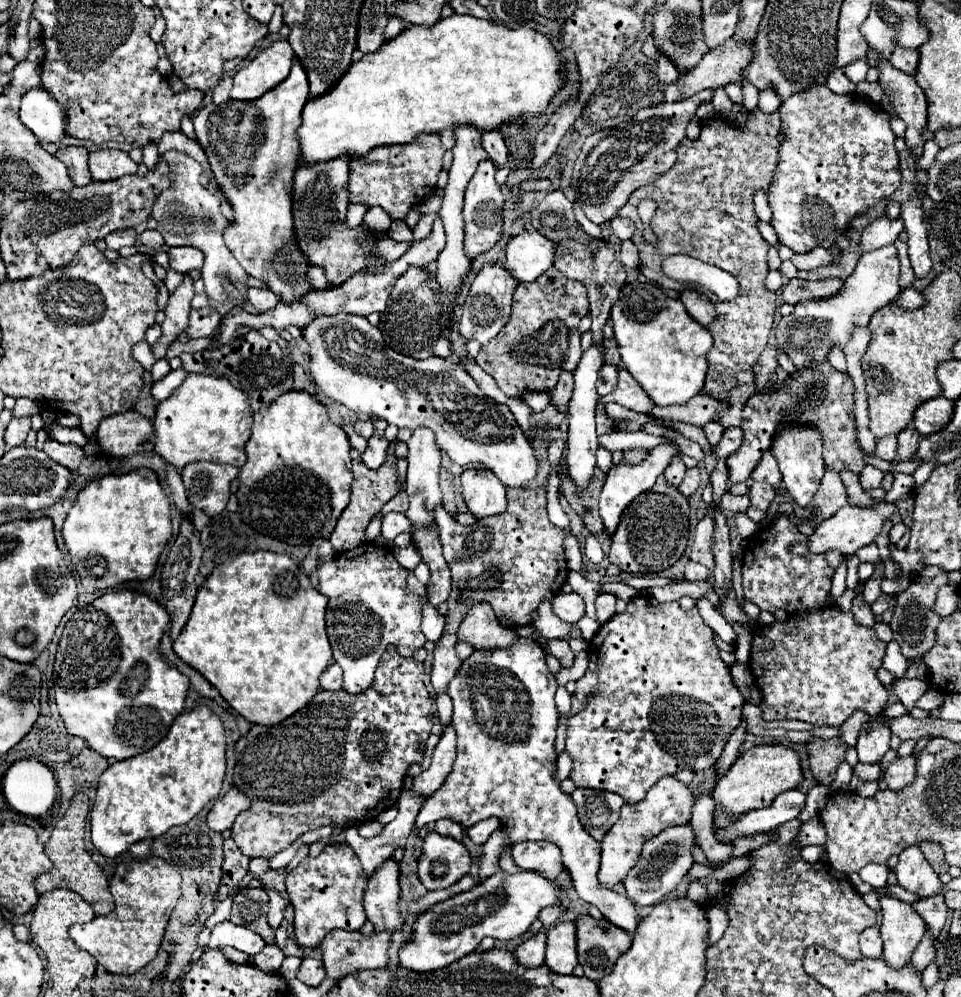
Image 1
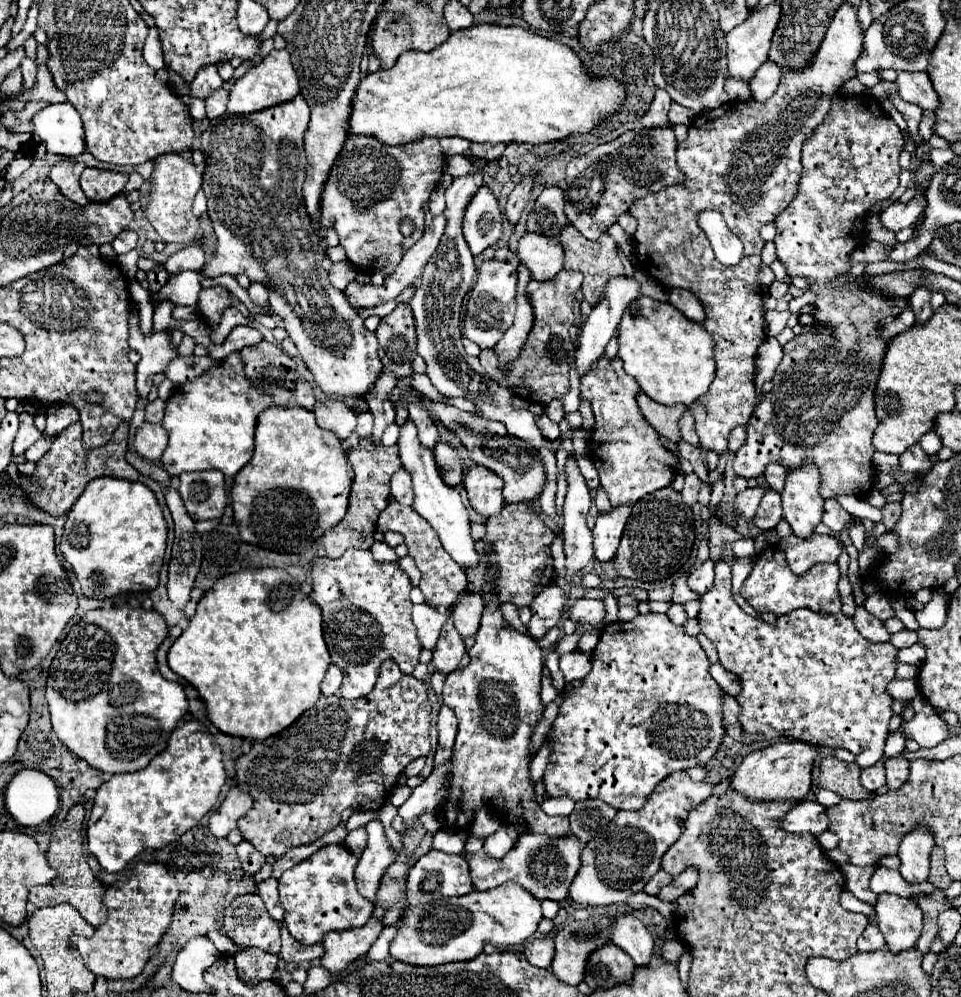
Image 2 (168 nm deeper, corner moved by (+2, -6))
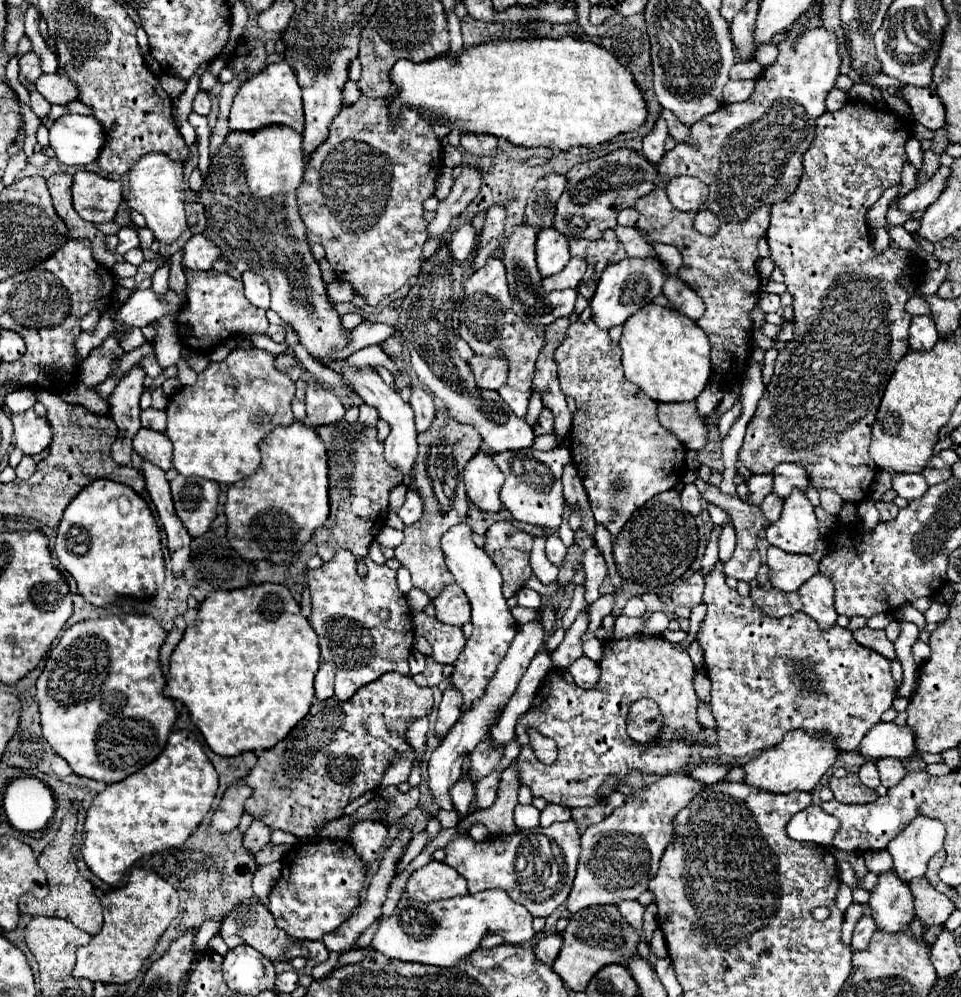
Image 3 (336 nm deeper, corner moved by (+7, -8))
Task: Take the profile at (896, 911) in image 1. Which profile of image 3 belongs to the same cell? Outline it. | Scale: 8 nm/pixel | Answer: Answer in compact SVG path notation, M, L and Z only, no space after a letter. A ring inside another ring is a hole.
M893 870L881 872L877 886L871 890L869 910L877 928L885 932L899 932L909 928L915 916L909 884L903 882Z

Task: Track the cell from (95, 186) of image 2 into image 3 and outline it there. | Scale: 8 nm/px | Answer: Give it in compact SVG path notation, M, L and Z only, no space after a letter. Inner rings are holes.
M87 170L75 172L71 192L73 208L83 220L91 224L111 222L123 202L121 182L103 178Z

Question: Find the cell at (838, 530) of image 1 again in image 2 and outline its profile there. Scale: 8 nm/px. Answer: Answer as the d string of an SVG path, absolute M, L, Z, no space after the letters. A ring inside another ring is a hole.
M816 532L810 538L788 536L780 546L794 574L802 574L818 562L836 562L842 552L842 540L838 536L822 536Z

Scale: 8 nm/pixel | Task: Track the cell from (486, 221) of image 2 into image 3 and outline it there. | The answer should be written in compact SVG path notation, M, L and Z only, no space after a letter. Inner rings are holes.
M471 222L463 224L453 236L451 236L451 242L449 242L449 252L453 256L453 260L457 262L465 262L473 248L475 248L475 228L471 226Z

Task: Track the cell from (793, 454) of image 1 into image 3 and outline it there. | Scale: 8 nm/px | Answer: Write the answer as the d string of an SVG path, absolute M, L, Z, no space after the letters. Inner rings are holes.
M803 492L785 498L781 518L767 528L769 544L789 554L813 554L819 540L817 518Z

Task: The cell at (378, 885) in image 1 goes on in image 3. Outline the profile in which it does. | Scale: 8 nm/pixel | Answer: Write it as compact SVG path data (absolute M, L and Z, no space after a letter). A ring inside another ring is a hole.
M357 820L351 824L347 838L353 844L353 848L357 848L357 854L369 866L377 858L383 842L387 838L387 826L383 822Z

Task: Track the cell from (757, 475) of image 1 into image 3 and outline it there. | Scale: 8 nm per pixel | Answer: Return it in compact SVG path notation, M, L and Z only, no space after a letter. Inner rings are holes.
M779 464L773 470L773 476L775 476L773 490L781 498L787 498L795 488L805 492L811 486L809 472L805 472L805 468L803 466L797 466L797 464Z

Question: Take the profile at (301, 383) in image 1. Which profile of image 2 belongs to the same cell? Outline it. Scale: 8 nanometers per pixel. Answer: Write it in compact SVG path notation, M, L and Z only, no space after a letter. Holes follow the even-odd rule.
M298 378L296 380L296 404L298 406L304 406L308 410L314 410L314 392L312 392L312 386L304 380L304 378Z

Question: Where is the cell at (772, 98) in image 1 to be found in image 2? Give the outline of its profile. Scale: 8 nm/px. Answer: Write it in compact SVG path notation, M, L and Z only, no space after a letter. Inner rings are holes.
M764 62L762 68L756 72L756 76L752 78L750 90L752 90L752 98L758 102L766 102L778 88L782 72L774 68L772 62Z

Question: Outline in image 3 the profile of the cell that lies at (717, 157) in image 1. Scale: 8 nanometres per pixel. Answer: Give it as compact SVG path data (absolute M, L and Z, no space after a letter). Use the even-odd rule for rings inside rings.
M815 28L801 32L795 40L779 40L777 44L779 56L777 60L765 68L765 74L757 80L755 92L745 102L735 104L723 104L717 112L705 116L705 120L697 122L691 128L691 136L697 146L677 144L673 150L665 152L661 166L657 166L657 172L661 174L661 182L641 200L635 202L635 210L639 212L637 228L641 228L645 234L653 238L653 242L663 242L675 246L683 256L683 266L677 272L677 278L689 282L689 286L695 288L695 292L703 298L707 310L697 320L697 326L705 330L709 342L711 342L711 364L719 376L725 380L741 378L747 362L753 352L753 322L749 320L751 308L759 300L759 286L761 278L757 274L757 240L765 236L769 228L769 214L771 206L775 202L783 202L789 198L789 194L795 192L801 172L803 172L803 154L813 142L813 130L815 120L825 112L825 98L831 92L837 76L841 58L837 52L837 36L827 28ZM677 176L695 176L703 184L709 186L709 200L705 202L705 208L715 212L715 216L721 222L719 232L713 238L701 236L695 228L695 210L681 212L677 210L665 192L665 182L673 180Z

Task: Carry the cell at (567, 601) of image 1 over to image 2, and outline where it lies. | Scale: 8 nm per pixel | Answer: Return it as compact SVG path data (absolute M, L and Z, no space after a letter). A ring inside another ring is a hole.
M578 598L574 606L568 610L568 618L574 624L580 622L590 622L590 624L600 624L604 618L604 604L602 600L590 600L590 598Z

